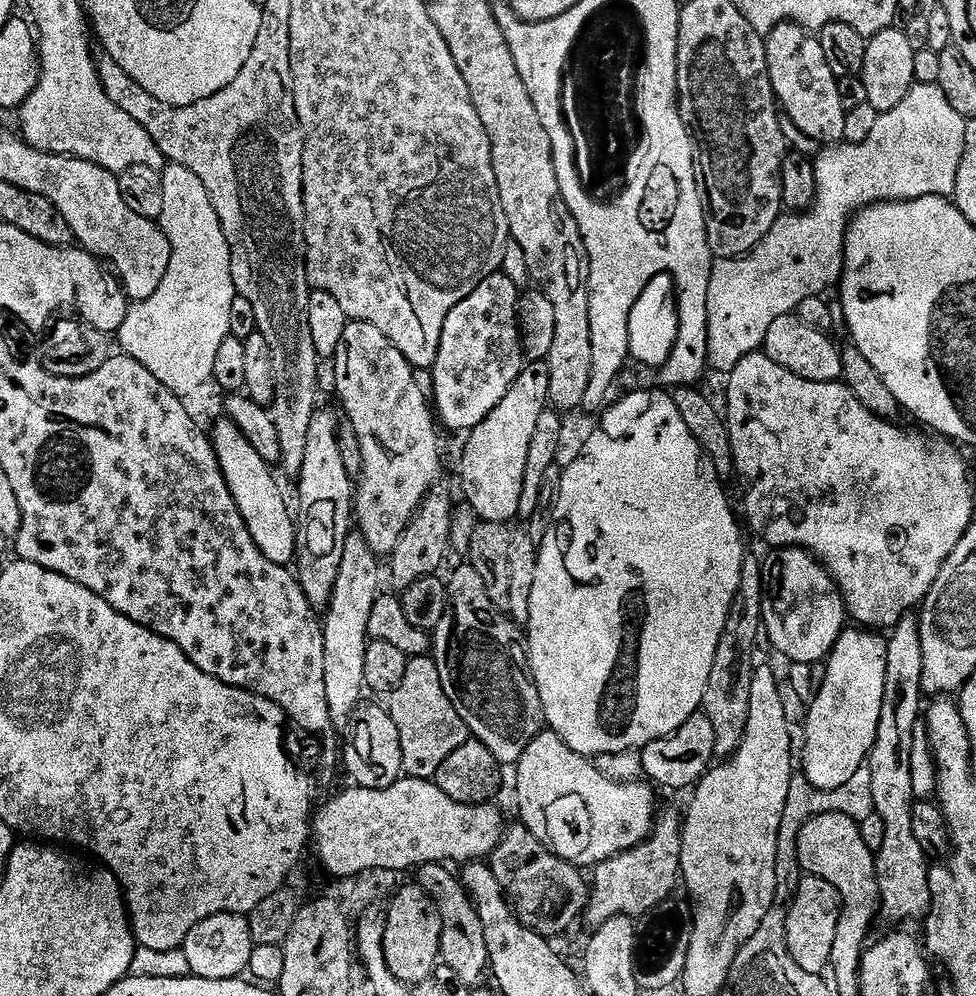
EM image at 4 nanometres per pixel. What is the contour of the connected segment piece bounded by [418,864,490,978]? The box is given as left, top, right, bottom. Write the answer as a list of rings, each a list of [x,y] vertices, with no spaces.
[[[425,864],[418,872],[418,882],[428,891],[442,918],[440,960],[465,978],[480,976],[483,972],[485,975],[490,965],[486,950],[486,934],[482,930],[482,918],[478,918],[478,910],[472,905],[472,899],[468,897],[461,877],[457,873],[455,876],[451,870],[453,871],[451,867],[444,864]]]

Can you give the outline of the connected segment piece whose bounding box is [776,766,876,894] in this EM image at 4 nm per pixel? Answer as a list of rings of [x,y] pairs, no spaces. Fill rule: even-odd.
[[[860,768],[846,786],[838,790],[818,790],[808,785],[803,778],[793,779],[790,794],[786,794],[786,810],[782,810],[782,826],[778,826],[778,854],[776,855],[776,890],[780,894],[795,892],[798,883],[798,861],[796,859],[796,839],[806,822],[827,812],[847,812],[850,818],[862,821],[875,813],[874,790],[870,790],[870,770]]]

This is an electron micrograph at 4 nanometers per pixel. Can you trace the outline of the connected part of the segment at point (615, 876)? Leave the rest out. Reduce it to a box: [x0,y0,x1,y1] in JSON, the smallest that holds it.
[582,811,682,930]

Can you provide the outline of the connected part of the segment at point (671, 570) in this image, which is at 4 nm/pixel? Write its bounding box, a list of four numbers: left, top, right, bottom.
[526,391,746,758]

